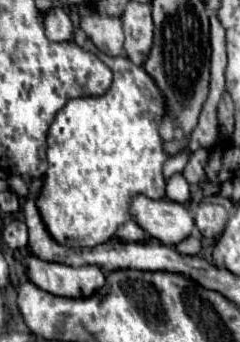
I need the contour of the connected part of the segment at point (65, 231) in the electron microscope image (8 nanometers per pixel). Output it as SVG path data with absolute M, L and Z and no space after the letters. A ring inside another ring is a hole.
M82 29L74 31L74 41L82 49L92 51L96 57L102 57L102 61L110 65L114 81L104 95L70 99L56 113L56 119L48 129L48 171L46 171L48 187L44 183L42 193L36 199L36 205L38 209L42 209L42 217L46 217L46 225L50 225L50 233L54 233L58 241L66 241L66 245L96 247L112 239L116 229L132 219L128 213L128 205L134 195L146 193L148 197L154 199L164 197L166 183L162 167L168 159L168 153L164 151L158 125L166 115L166 99L156 81L152 79L152 75L148 75L142 65L132 63L124 55L118 57L104 55Z

